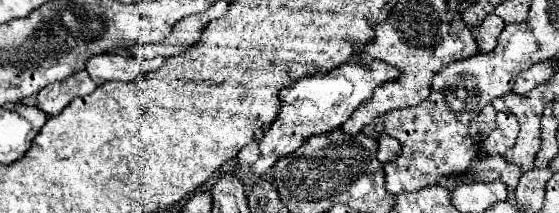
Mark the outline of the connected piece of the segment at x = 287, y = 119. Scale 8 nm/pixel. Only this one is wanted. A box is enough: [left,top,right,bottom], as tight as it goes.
[251,61,399,175]

